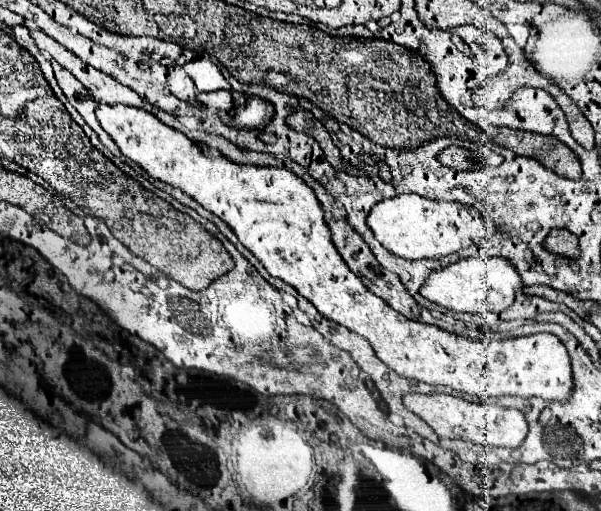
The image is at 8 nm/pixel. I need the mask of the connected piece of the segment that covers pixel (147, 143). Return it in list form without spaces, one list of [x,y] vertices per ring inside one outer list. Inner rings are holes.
[[[98,103],[96,119],[100,121],[102,129],[112,137],[118,145],[120,153],[130,159],[132,163],[140,165],[152,179],[168,183],[172,187],[182,189],[194,201],[198,201],[204,209],[220,217],[240,239],[240,243],[254,253],[254,257],[264,265],[264,269],[284,279],[292,285],[302,297],[306,297],[326,319],[332,319],[354,333],[360,333],[368,339],[376,351],[376,355],[394,369],[400,377],[422,381],[428,385],[446,385],[456,391],[474,395],[474,397],[540,397],[546,401],[568,401],[574,393],[574,377],[572,377],[572,363],[566,345],[550,333],[536,333],[528,337],[514,337],[504,341],[472,341],[466,337],[458,337],[454,333],[442,331],[434,325],[424,325],[420,321],[412,321],[402,313],[394,311],[386,305],[384,299],[374,295],[348,267],[338,255],[338,249],[332,243],[330,225],[324,217],[322,203],[318,203],[314,191],[294,173],[288,169],[276,167],[258,167],[258,165],[238,165],[232,159],[224,159],[218,149],[194,143],[184,133],[162,125],[152,113],[142,111],[138,107],[116,105],[108,107]]]

